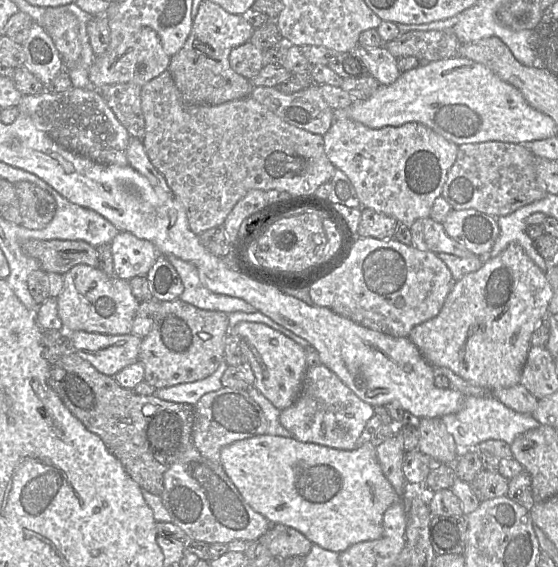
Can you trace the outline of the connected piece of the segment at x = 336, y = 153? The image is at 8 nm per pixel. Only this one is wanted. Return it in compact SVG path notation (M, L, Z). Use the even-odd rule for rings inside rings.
M350 119L335 120L323 140L328 159L349 178L361 208L393 217L409 228L416 220L430 216L459 149L454 142L418 122L372 129Z

